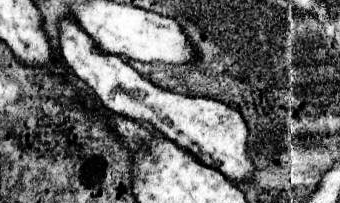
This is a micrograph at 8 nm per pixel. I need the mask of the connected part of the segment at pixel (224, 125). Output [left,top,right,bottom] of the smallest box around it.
[58,16,256,182]

